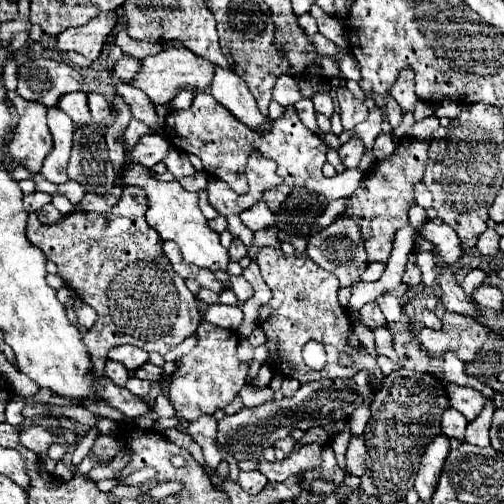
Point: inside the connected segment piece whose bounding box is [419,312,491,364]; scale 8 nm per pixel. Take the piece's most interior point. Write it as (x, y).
(462, 335)

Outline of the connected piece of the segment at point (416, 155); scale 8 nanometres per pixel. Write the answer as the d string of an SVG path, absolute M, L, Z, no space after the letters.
M403 138L397 146L395 156L387 162L375 164L365 174L363 186L351 196L351 202L345 210L345 214L361 218L361 232L363 232L369 262L387 262L389 252L391 252L393 234L399 228L409 224L407 210L409 210L409 204L415 202L413 184L423 180L423 172L429 162L427 148L429 148L427 142L419 142L415 138Z

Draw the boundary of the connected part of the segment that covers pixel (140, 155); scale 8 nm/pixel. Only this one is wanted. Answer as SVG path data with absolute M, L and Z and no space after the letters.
M147 134L139 140L135 150L131 152L131 158L133 158L133 162L153 168L155 164L159 164L167 158L169 150L171 150L171 146L161 134Z

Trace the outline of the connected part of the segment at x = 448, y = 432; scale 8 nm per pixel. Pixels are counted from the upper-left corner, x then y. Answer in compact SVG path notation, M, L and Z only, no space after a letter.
M451 408L447 414L443 414L443 434L447 438L455 438L459 442L465 442L465 428L467 428L467 420L457 410Z

